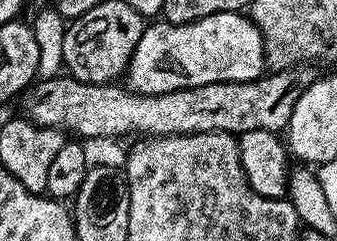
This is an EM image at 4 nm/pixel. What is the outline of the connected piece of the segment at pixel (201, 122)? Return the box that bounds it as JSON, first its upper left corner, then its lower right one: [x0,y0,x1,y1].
[24,65,318,140]

